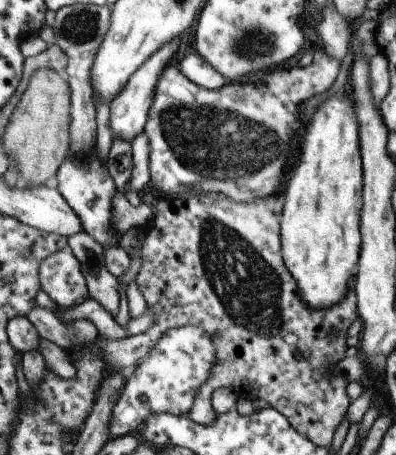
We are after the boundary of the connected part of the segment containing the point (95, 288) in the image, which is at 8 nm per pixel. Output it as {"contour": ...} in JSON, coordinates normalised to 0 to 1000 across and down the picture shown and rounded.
{"contour":[[[215,508],[172,523],[172,534],[172,547],[207,578],[232,662],[245,662],[288,697],[301,684],[306,644],[301,613],[270,587],[265,547]]]}

